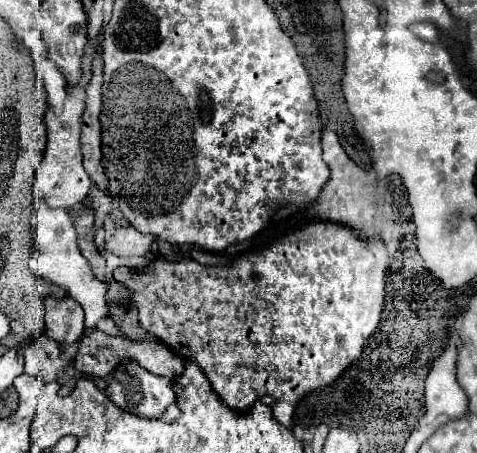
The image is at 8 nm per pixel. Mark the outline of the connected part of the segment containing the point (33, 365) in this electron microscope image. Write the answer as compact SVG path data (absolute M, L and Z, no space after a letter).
M39 336L35 344L27 350L27 364L25 374L41 378L45 384L59 378L65 372L69 362L61 356L61 346L49 336Z

